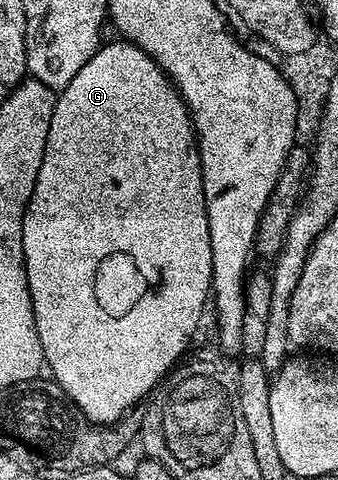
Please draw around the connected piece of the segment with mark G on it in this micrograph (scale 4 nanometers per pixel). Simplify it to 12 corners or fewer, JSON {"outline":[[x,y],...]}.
{"outline":[[121,38],[61,85],[22,253],[115,424],[212,296],[194,123]]}

